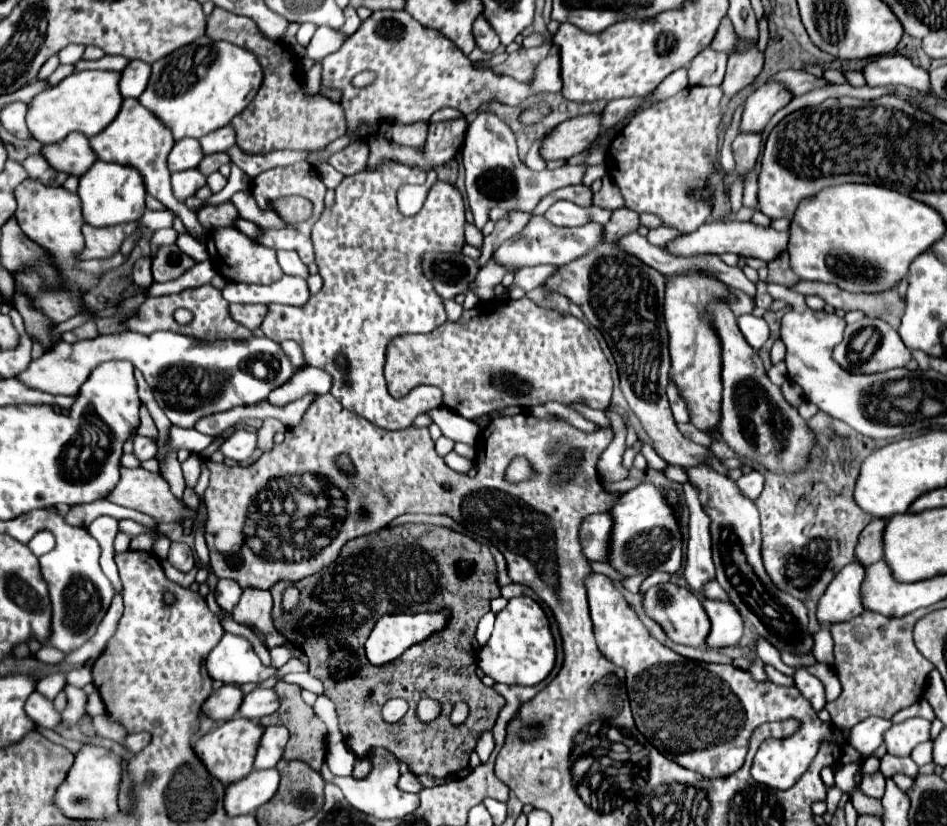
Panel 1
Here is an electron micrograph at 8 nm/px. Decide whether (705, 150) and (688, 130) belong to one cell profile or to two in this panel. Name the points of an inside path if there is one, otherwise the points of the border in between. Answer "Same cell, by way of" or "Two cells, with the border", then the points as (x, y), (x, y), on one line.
Same cell, by way of (701, 138)

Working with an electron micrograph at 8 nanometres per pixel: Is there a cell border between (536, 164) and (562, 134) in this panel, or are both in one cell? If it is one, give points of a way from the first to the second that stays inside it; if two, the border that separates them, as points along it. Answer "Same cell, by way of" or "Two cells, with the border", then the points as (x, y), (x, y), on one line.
Two cells, with the border (547, 135), (541, 141), (541, 151), (539, 151), (543, 161), (547, 162)

